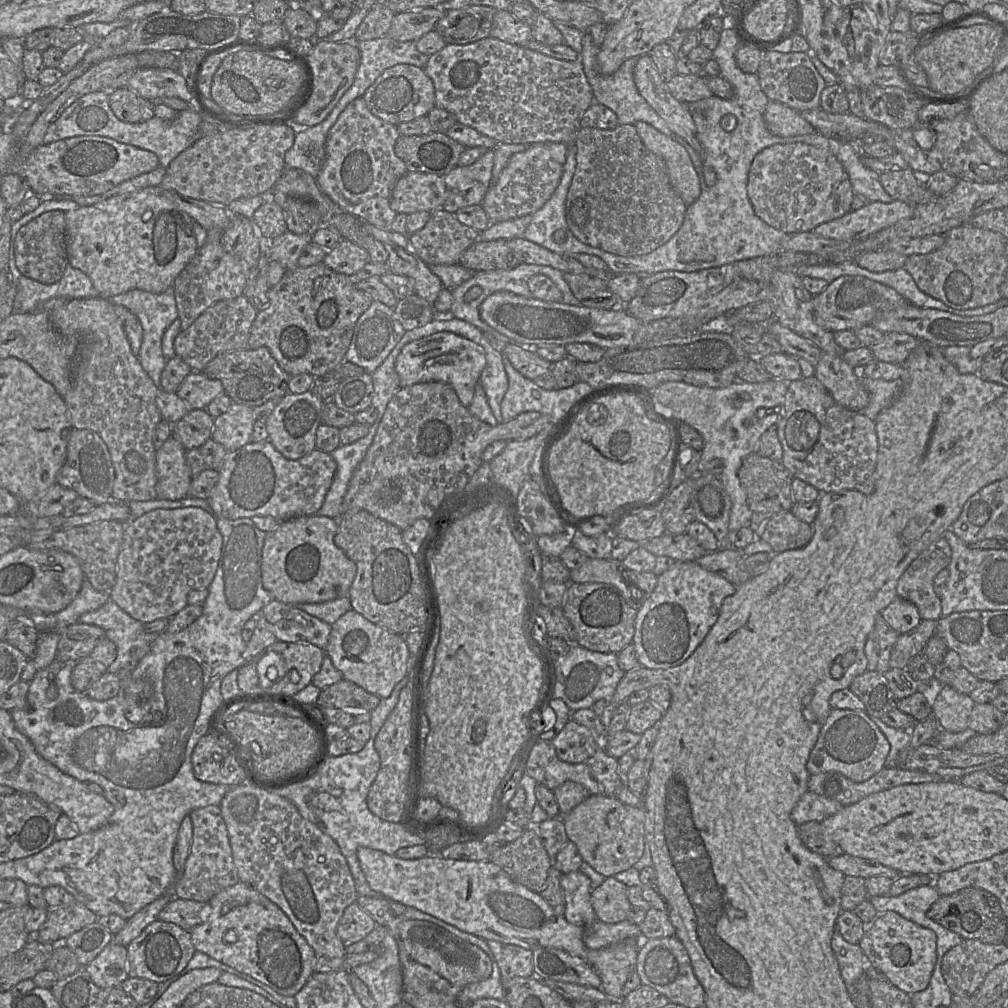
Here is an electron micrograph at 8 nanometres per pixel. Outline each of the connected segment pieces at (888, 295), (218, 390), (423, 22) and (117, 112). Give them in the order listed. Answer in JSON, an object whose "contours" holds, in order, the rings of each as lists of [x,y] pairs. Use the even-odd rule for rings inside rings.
{"contours":[[[[860,275],[840,276],[828,283],[821,293],[813,296],[813,308],[817,322],[833,332],[854,331],[870,325],[878,313],[907,304],[911,303],[893,288]]],[[[192,371],[188,374],[176,395],[183,399],[190,409],[206,409],[217,396],[224,393],[221,381],[208,378],[203,372]]],[[[434,7],[394,14],[387,35],[399,42],[416,41],[433,30],[444,14],[445,12]]],[[[127,89],[110,92],[108,101],[114,115],[123,123],[140,124],[154,117],[153,106]]]]}

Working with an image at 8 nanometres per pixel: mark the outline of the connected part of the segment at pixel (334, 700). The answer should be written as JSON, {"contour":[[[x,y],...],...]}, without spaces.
{"contour":[[[341,679],[322,689],[316,704],[333,708],[358,707],[372,711],[378,706],[380,700],[379,696],[365,691],[355,683]]]}

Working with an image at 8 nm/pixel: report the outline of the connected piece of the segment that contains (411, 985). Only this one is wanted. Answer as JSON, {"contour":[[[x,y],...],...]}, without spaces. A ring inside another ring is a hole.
{"contour":[[[358,896],[356,899],[356,903],[374,919],[377,925],[386,927],[394,936],[398,947],[405,991],[415,992],[418,995],[437,994],[443,1002],[455,1002],[460,992],[468,984],[481,982],[489,977],[492,961],[482,949],[431,922],[398,919],[390,910],[390,902],[393,901],[385,897]]]}

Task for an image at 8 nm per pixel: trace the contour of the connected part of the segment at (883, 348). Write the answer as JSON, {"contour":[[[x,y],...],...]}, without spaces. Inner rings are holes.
{"contour":[[[891,332],[885,334],[870,349],[876,360],[893,364],[904,364],[919,342],[918,338],[910,334]]]}

